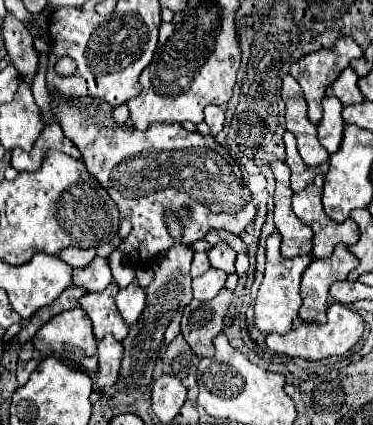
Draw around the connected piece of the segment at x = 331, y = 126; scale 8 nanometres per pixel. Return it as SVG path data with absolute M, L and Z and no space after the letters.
M324 98L322 100L324 116L318 124L318 138L320 144L328 150L328 154L334 154L340 144L342 144L342 134L344 134L344 120L342 120L342 102L338 98Z

